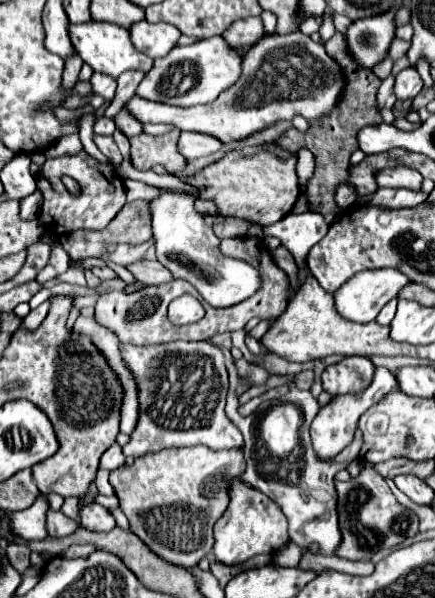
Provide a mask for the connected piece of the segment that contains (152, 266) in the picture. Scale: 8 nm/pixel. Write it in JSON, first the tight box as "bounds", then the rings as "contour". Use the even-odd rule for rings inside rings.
{"bounds":[129,261,173,285],"contour":[[[139,261],[129,265],[129,271],[135,273],[137,281],[145,283],[145,285],[159,285],[159,283],[167,283],[173,279],[173,273],[163,267],[159,261]]]}

